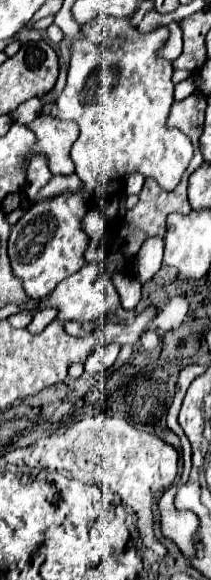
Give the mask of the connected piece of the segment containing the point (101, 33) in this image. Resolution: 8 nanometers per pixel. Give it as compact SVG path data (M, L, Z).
M92 19L82 25L84 39L72 43L72 59L68 69L66 87L58 95L58 119L70 119L78 123L80 137L72 147L72 161L76 165L76 175L84 183L84 191L92 197L98 197L108 191L110 185L118 179L126 179L130 173L142 173L144 177L152 177L164 191L174 191L180 183L182 173L186 171L194 147L182 131L166 129L166 115L170 111L170 103L174 103L172 91L172 61L162 59L156 51L166 43L168 29L156 29L148 35L142 35L136 27L126 19Z

